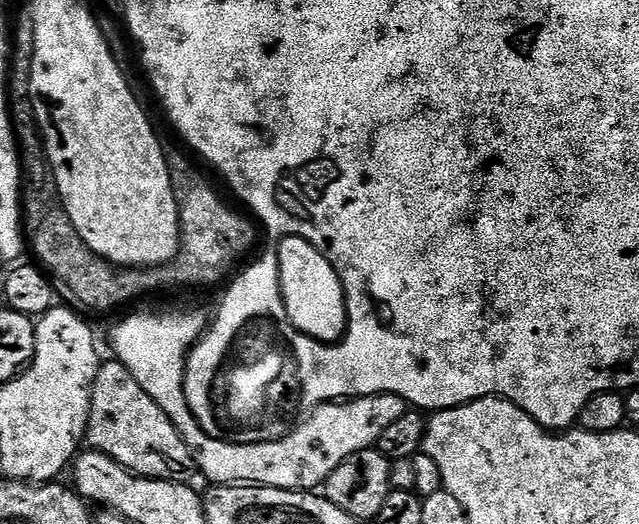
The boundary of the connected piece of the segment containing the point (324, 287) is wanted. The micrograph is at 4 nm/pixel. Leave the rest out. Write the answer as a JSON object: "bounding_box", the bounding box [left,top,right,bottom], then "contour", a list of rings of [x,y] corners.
{"bounding_box":[276,235,350,343],"contour":[[[285,235],[276,250],[280,286],[289,323],[324,343],[339,343],[350,323],[347,291],[335,264],[315,245],[300,236]]]}

